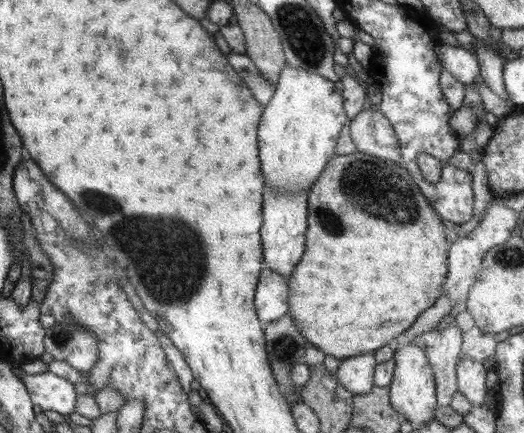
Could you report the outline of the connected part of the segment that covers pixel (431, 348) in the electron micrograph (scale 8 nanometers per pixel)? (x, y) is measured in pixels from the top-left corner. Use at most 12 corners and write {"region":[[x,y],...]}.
{"region":[[454,321],[412,340],[434,368],[439,406],[458,392],[463,335]]}

